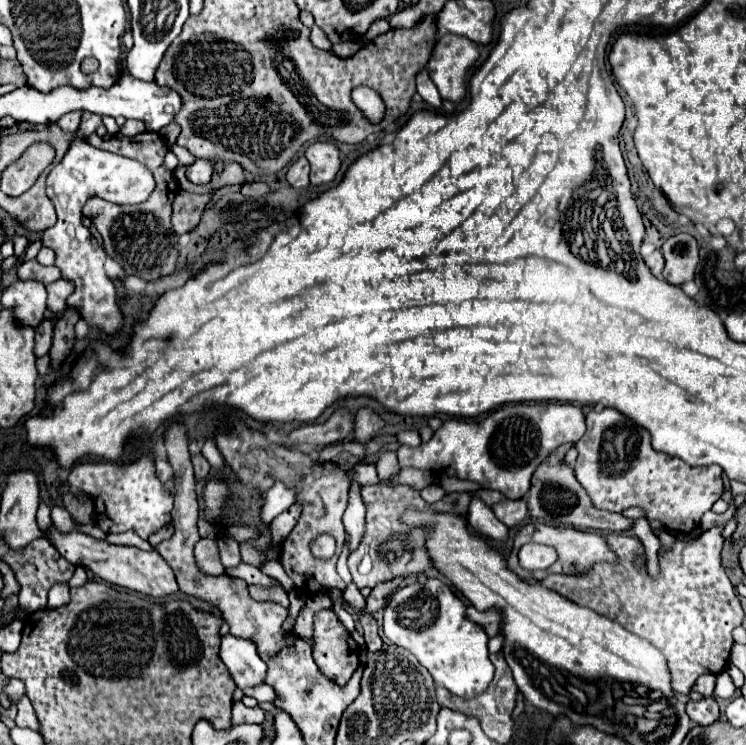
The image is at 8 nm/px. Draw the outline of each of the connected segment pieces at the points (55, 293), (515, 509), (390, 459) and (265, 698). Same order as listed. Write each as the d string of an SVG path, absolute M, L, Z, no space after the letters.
M56 280L46 286L48 290L48 310L52 314L60 314L66 310L66 298L72 294L74 284L70 280Z
M526 498L520 500L504 500L496 504L494 514L506 524L506 526L520 526L528 518L528 504Z
M384 452L380 458L378 458L378 476L380 478L390 478L394 474L398 474L398 464L396 464L396 452Z
M262 684L262 686L256 686L256 688L248 688L244 694L246 696L254 696L258 702L272 702L276 698L276 692L268 684Z

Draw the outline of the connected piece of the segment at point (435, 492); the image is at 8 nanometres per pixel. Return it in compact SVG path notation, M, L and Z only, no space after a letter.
M432 484L432 486L426 486L422 492L422 498L428 502L428 504L434 504L434 502L438 502L440 498L442 498L442 488L440 486L436 486L436 484Z

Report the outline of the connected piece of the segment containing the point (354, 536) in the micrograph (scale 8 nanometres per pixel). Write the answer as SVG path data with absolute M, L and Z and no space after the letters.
M348 470L348 478L350 478L350 500L348 500L348 508L342 516L344 528L346 528L346 536L348 536L348 550L354 552L356 544L360 544L360 536L364 536L364 524L366 524L366 506L364 500L360 496L360 482L354 478L354 470Z

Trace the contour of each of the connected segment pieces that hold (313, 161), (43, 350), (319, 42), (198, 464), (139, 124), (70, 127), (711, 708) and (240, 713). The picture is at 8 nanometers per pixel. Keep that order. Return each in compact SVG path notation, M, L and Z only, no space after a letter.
M314 142L306 148L306 158L312 166L310 182L314 186L332 182L336 172L340 170L340 150L334 142Z
M46 318L38 328L36 328L36 346L34 354L44 356L50 350L52 344L52 330L54 330L54 318Z
M317 25L312 26L310 39L312 40L312 44L317 48L329 50L332 47L328 37Z
M202 454L192 456L192 464L194 464L194 472L196 472L196 480L206 480L210 476L210 464L206 462L206 458Z
M126 120L126 124L120 128L122 134L130 134L130 136L140 134L140 132L144 132L144 130L146 130L146 126L144 126L142 120Z
M72 112L68 116L62 116L58 122L56 122L64 132L76 132L78 124L80 124L80 112Z
M702 698L698 702L688 702L686 712L688 712L690 720L700 726L708 726L708 724L716 722L720 716L718 702L714 698Z
M236 702L232 708L232 724L234 722L258 722L260 724L264 722L264 718L266 718L266 712L260 706L248 708L242 702Z

